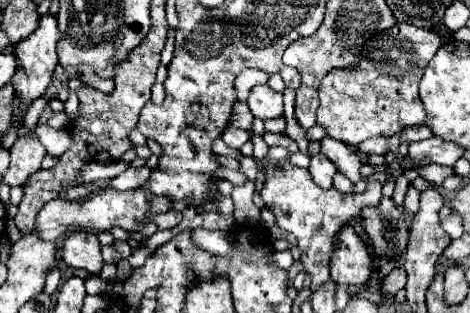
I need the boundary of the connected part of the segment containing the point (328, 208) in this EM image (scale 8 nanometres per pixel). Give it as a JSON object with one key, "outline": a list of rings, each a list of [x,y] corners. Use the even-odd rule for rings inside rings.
{"outline":[[[288,161],[280,165],[266,165],[266,181],[260,191],[266,207],[276,215],[276,225],[284,231],[290,231],[298,239],[298,247],[302,251],[302,263],[304,271],[312,275],[310,287],[316,289],[318,285],[326,283],[330,279],[330,267],[328,259],[334,251],[336,235],[338,231],[348,225],[350,219],[360,215],[360,209],[366,205],[378,205],[382,193],[380,193],[380,183],[378,181],[368,181],[366,191],[356,195],[356,193],[340,193],[338,189],[322,189],[318,187],[312,179],[308,169],[300,169]]]}

